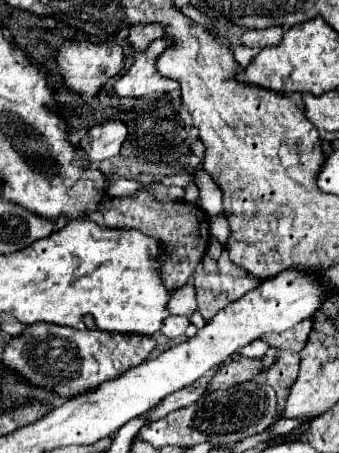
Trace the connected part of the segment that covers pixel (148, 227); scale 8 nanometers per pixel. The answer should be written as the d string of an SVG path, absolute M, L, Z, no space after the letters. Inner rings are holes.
M147 187L135 191L127 197L105 199L101 203L101 213L105 217L107 227L125 227L139 229L145 235L163 241L165 255L161 257L161 277L169 291L183 287L193 275L195 267L201 263L203 253L209 243L209 217L195 203L185 201L159 201L155 193Z

